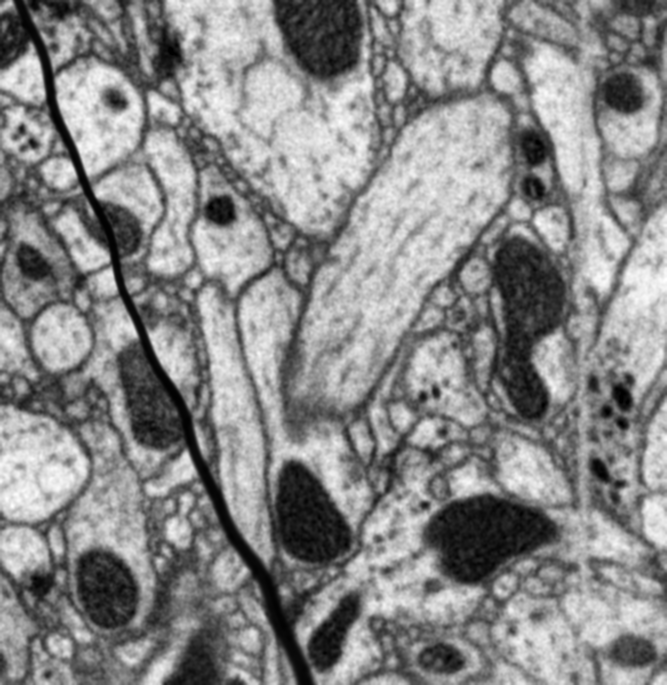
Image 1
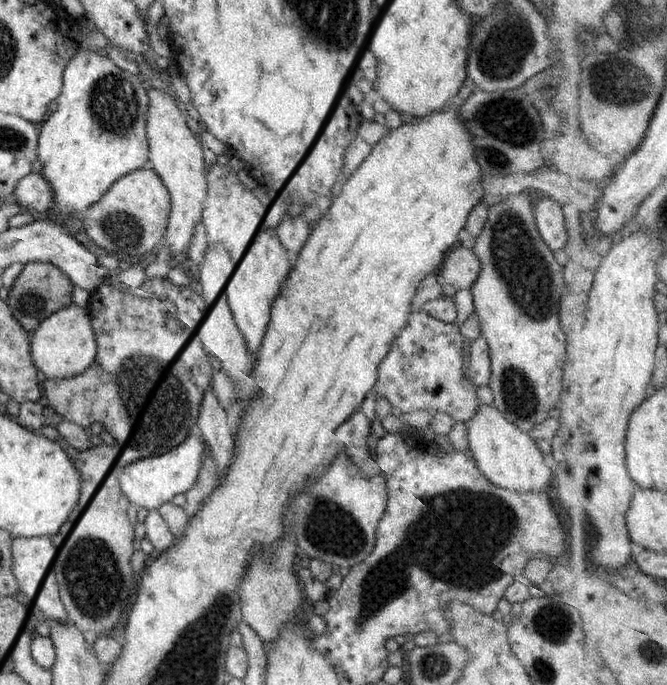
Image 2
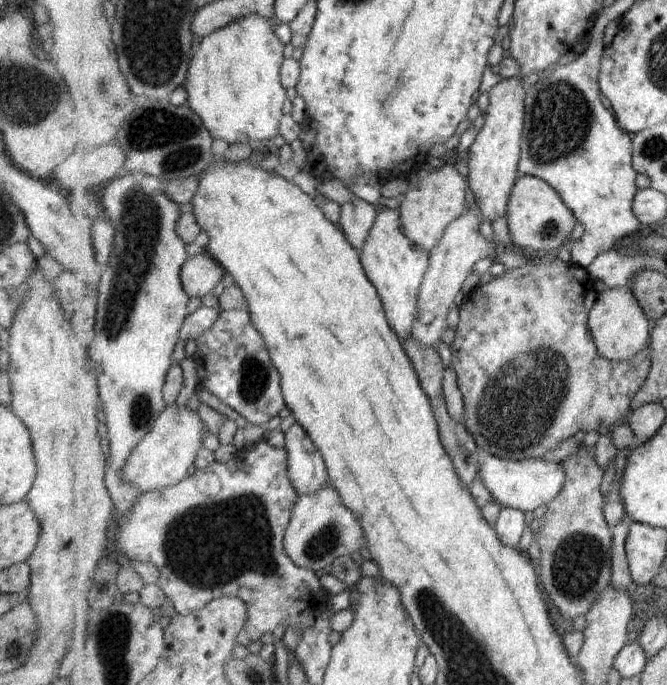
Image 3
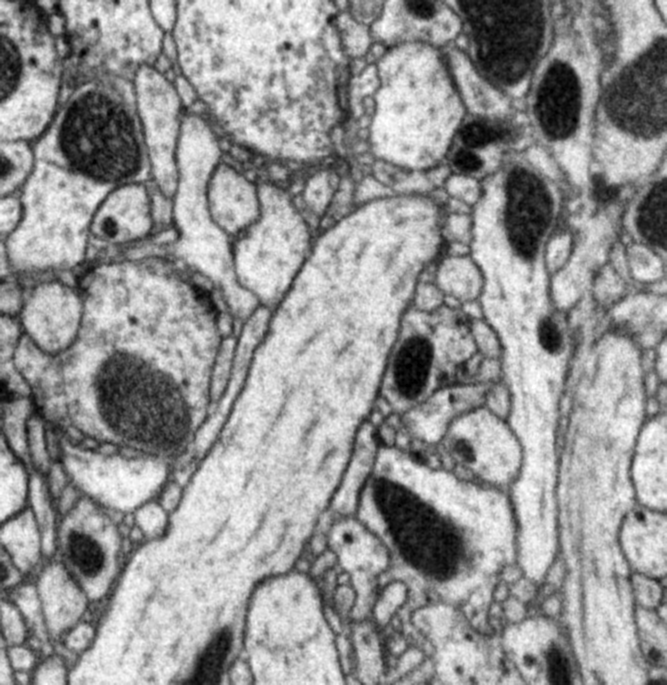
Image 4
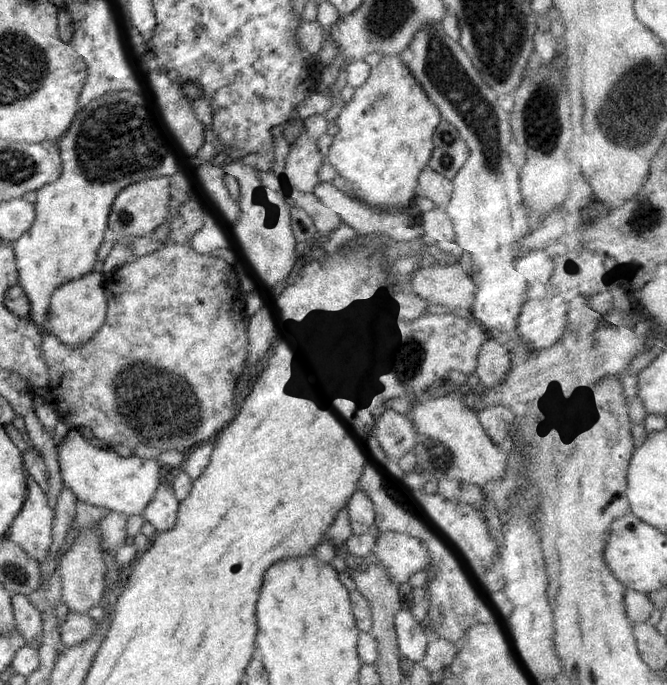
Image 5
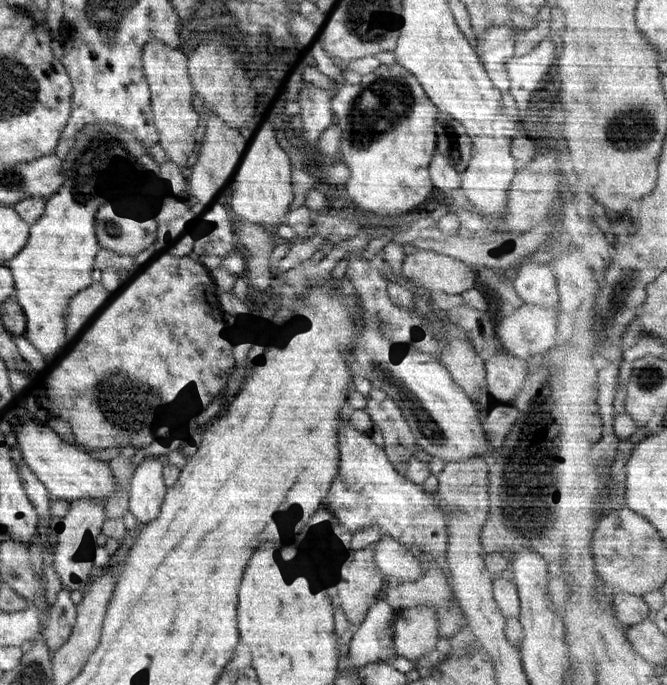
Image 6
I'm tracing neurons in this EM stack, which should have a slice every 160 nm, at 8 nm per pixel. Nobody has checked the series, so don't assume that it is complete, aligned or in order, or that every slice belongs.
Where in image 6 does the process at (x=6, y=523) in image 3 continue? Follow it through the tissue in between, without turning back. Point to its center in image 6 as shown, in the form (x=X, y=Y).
(x=631, y=553)

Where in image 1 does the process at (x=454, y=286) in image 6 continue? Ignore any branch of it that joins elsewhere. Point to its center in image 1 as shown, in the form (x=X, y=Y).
(x=476, y=276)

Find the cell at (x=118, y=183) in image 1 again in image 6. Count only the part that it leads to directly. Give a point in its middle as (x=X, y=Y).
(x=128, y=225)

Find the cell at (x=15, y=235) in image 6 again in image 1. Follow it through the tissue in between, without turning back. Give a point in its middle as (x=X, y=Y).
(x=61, y=173)

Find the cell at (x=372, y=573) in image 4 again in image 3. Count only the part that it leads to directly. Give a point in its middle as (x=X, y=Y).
(x=320, y=530)

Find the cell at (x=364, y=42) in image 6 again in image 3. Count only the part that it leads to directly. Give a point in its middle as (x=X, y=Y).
(x=260, y=2)

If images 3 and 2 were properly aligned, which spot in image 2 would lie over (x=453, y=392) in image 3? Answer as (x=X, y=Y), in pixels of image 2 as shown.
(x=210, y=391)

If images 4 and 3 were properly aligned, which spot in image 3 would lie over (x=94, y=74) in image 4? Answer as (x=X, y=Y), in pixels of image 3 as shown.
(x=572, y=74)

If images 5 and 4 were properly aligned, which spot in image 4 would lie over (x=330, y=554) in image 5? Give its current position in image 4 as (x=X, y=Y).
(x=310, y=559)

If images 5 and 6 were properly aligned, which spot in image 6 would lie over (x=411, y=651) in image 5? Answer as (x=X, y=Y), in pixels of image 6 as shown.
(x=386, y=656)

